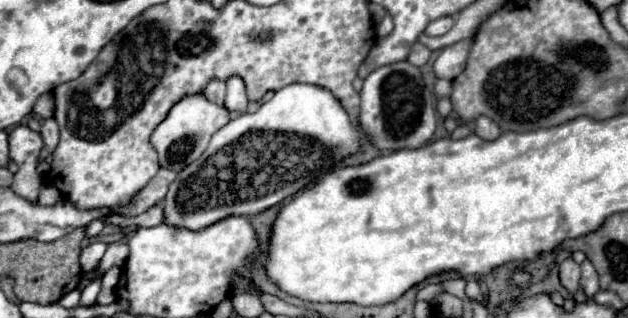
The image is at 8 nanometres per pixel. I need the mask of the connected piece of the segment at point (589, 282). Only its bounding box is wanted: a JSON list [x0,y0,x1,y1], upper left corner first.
[581,260,601,300]

